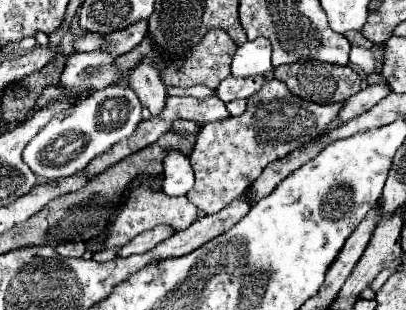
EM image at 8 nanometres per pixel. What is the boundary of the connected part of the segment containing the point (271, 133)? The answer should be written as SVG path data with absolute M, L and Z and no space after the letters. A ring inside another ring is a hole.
M270 79L256 95L248 99L248 109L240 117L230 117L216 123L206 123L198 135L194 151L190 155L192 169L196 173L196 185L186 195L202 213L218 213L232 199L240 197L262 173L262 169L292 153L300 145L310 143L324 127L338 115L342 103L318 105L298 99L288 87Z

